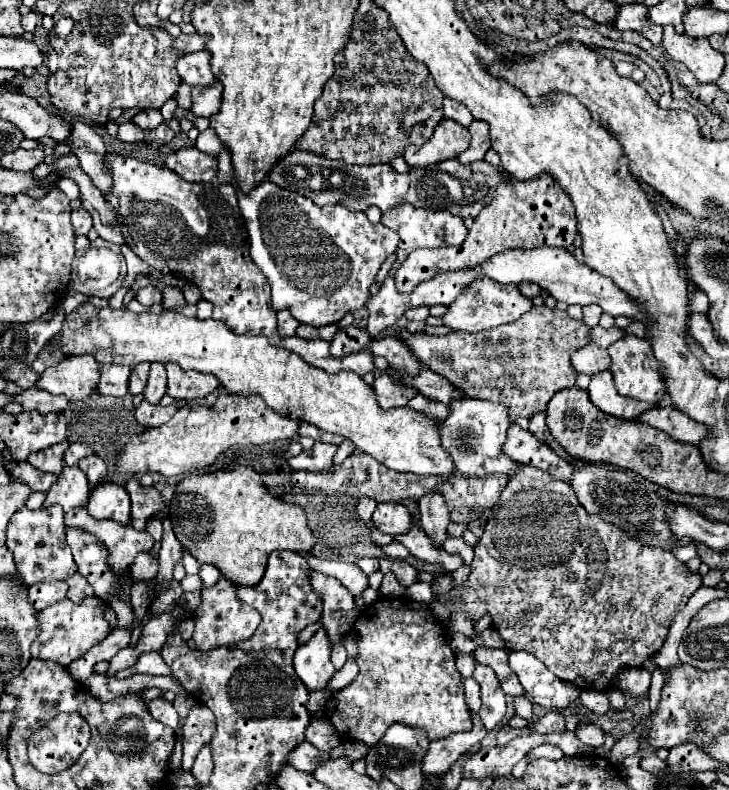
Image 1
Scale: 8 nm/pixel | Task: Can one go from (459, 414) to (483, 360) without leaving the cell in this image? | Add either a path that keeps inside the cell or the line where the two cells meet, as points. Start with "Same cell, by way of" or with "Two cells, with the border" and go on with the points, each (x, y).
Two cells, with the border (465, 396), (477, 400), (498, 402), (502, 403), (502, 405), (507, 405), (509, 409), (509, 416), (511, 422)

